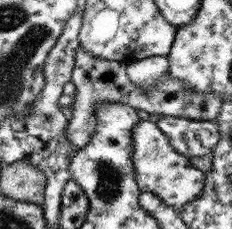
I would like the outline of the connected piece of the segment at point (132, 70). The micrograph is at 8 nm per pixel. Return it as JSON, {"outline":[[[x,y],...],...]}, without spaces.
{"outline":[[[154,56],[127,64],[128,77],[142,89],[154,87],[166,73],[169,73],[169,61],[166,56]]]}

